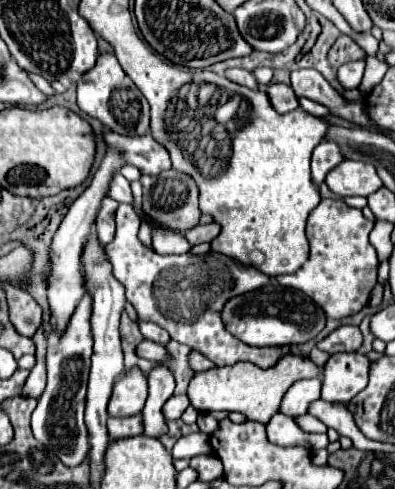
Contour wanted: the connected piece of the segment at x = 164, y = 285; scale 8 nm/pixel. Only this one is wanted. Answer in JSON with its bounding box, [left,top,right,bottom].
[104,203,292,369]

